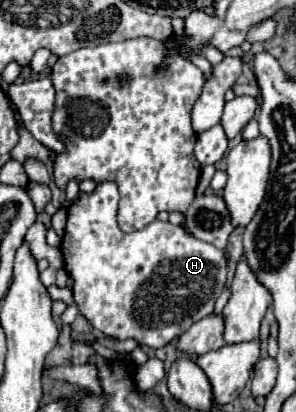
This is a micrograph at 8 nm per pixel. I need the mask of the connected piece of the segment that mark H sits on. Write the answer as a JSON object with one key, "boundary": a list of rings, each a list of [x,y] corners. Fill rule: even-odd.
{"boundary":[[[113,180],[99,182],[93,192],[79,192],[67,210],[67,228],[61,240],[61,254],[67,274],[73,278],[73,296],[81,314],[107,338],[137,340],[149,348],[161,348],[179,338],[201,318],[213,312],[217,296],[225,290],[225,252],[209,242],[197,240],[183,226],[153,220],[141,232],[125,234],[117,226],[119,190]]]}

